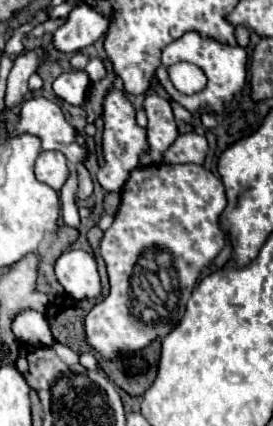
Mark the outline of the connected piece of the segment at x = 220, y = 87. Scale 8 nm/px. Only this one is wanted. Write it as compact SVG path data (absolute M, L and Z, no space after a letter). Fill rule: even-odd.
M187 32L179 40L175 40L175 42L171 42L169 46L166 46L161 54L161 62L163 64L157 68L157 80L171 94L171 98L175 102L179 102L181 106L185 106L189 112L197 112L203 106L209 106L211 110L223 112L225 102L231 100L237 92L243 90L245 78L247 78L247 52L241 46L237 46L237 48L223 46L223 44L215 42L215 40L201 38L197 32ZM175 62L191 62L191 64L197 64L199 68L203 68L203 72L207 76L205 90L199 92L199 94L193 94L193 96L187 96L187 94L181 94L179 90L175 90L169 76L167 76L167 66L171 66Z

